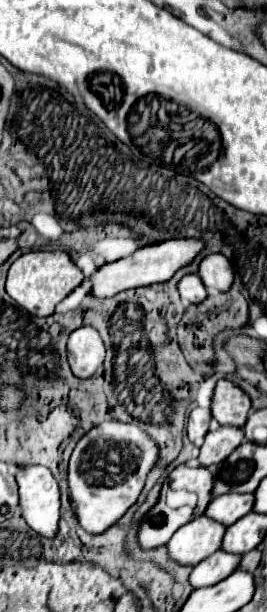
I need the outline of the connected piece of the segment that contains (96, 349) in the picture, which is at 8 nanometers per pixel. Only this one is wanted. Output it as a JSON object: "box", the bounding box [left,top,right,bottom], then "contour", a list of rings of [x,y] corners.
{"box":[66,327,104,375],"contour":[[[92,327],[74,329],[68,337],[66,353],[74,375],[94,375],[104,363],[104,343]]]}

